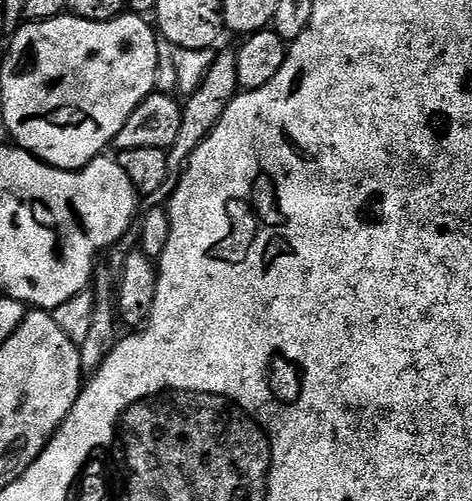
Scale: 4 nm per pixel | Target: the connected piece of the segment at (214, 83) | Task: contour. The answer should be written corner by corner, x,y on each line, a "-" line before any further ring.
226,50
213,57
209,70
205,73
202,83
195,93
189,95
182,109
182,122
179,131
179,137
173,143
170,149
167,149
168,172
165,176
164,186
156,190
154,195
145,199
147,209
163,207
173,196
176,186
179,185
179,179
182,176
182,170
186,167
191,154
198,149
200,142
203,141
214,128
216,122
223,116
227,105
234,99
238,92
238,79
236,78
235,51

